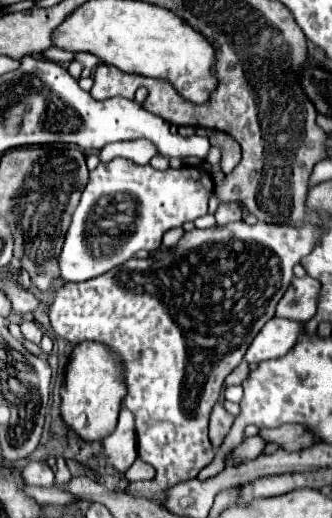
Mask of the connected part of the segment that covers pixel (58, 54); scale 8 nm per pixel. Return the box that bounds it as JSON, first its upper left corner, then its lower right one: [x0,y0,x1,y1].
[42,46,75,62]

